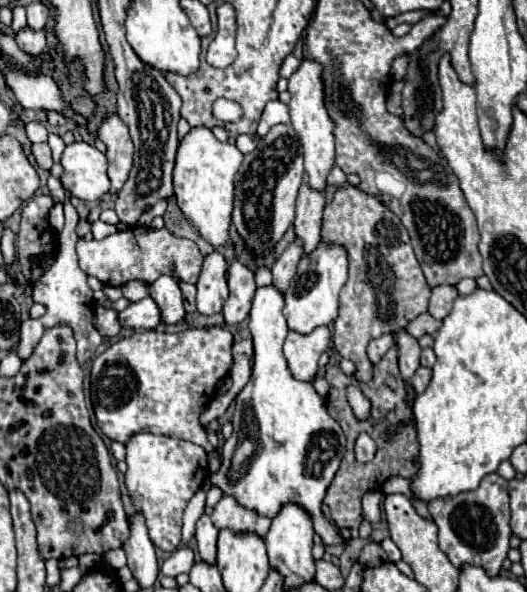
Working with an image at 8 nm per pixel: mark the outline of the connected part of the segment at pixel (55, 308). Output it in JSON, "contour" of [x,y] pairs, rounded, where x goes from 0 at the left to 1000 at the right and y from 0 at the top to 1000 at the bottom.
{"contour":[[[131,333],[120,340],[123,346],[123,383],[112,397],[112,424],[104,434],[104,444],[93,451],[93,458],[78,468],[74,481],[63,485],[63,508],[85,515],[89,529],[78,539],[51,539],[40,549],[40,576],[32,586],[32,600],[40,610],[59,603],[59,593],[66,590],[66,583],[74,579],[74,573],[82,569],[82,563],[104,549],[123,549],[139,556],[139,569],[146,576],[146,610],[157,617],[165,610],[173,610],[180,590],[192,583],[188,579],[188,559],[180,556],[180,519],[176,519],[176,492],[165,481],[165,465],[150,454],[146,444],[146,427],[142,427],[142,410],[146,410],[146,397],[142,397],[142,383],[146,383],[146,356],[135,346]]]}

